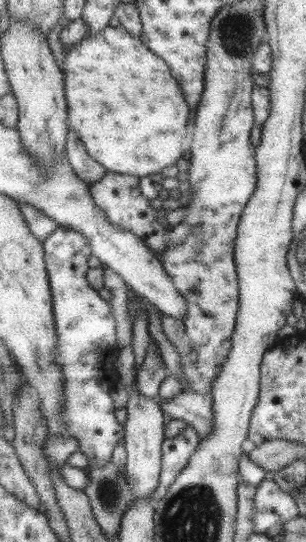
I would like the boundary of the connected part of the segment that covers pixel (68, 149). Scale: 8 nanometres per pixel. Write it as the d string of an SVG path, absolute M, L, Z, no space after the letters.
M68 129L66 135L64 156L67 158L72 170L78 175L78 178L88 185L93 181L99 181L105 175L106 169L92 157L89 157L83 144L79 141L79 137L77 137L77 133L73 133L71 129Z

